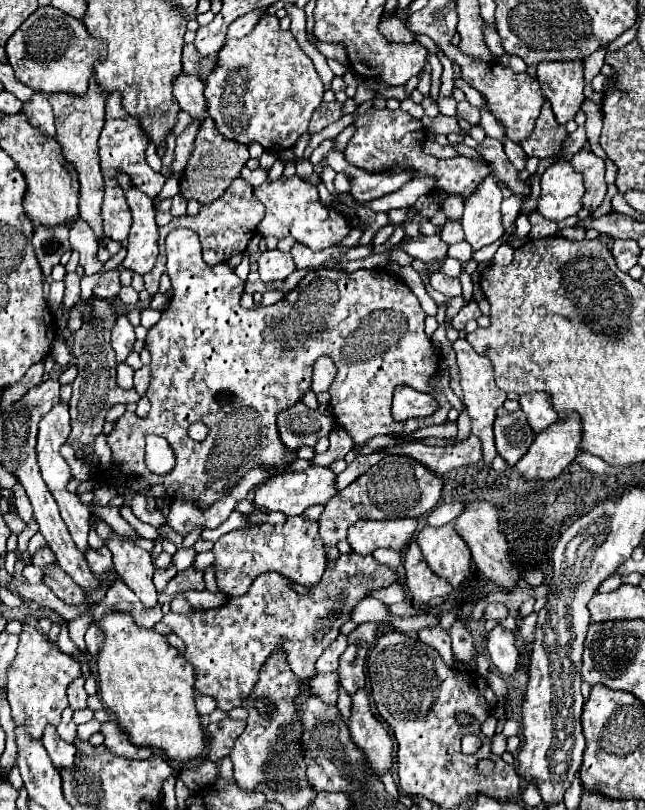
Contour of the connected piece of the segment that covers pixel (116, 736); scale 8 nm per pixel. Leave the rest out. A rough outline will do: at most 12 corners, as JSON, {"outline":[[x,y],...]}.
{"outline":[[115,721],[103,723],[105,747],[127,759],[147,759],[149,747],[131,743]]}

